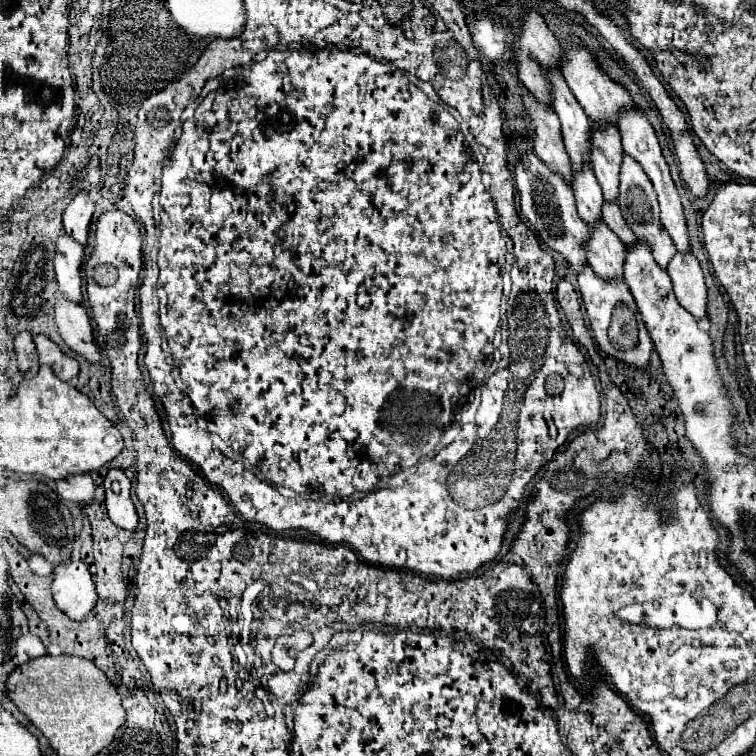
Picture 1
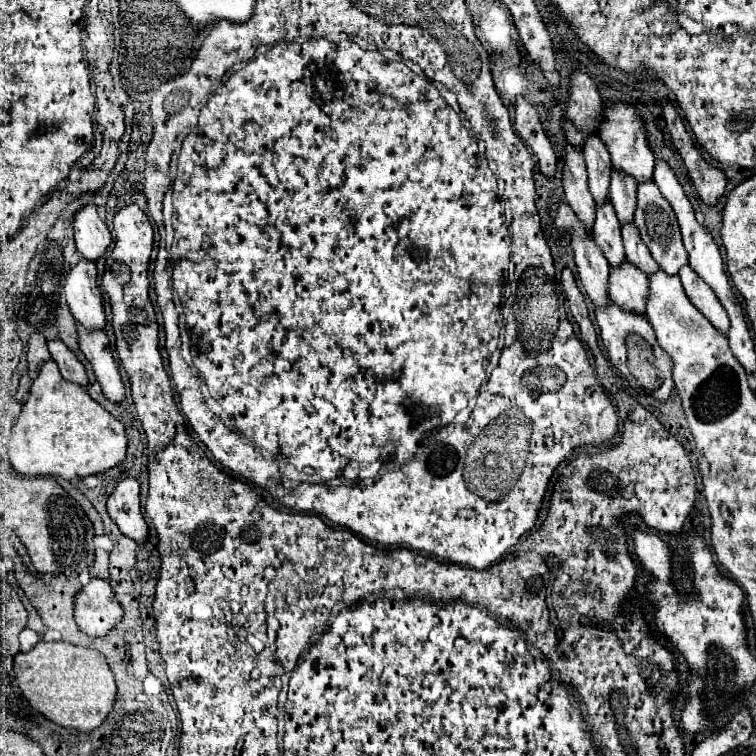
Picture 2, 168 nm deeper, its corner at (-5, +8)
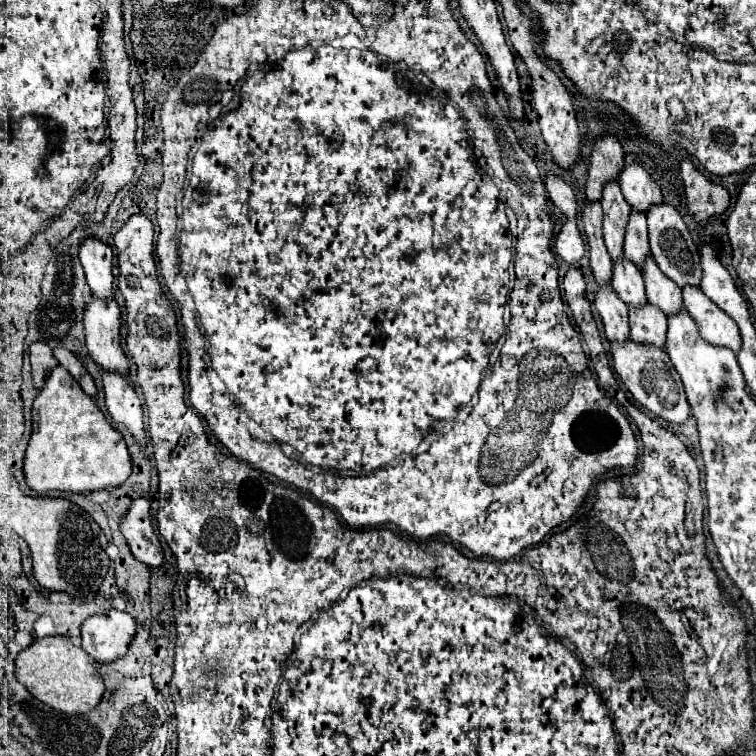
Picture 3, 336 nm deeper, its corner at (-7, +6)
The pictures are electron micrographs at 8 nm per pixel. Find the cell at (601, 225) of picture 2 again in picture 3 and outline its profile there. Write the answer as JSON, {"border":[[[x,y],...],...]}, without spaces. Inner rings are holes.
{"border":[[[620,257],[620,261],[614,261],[612,265],[612,287],[618,291],[620,299],[626,305],[644,305],[644,281],[640,275],[640,269],[632,265],[626,257]]]}

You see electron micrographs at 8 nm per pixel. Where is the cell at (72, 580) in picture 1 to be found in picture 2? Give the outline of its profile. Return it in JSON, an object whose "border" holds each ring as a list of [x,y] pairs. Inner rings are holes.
{"border":[[[92,579],[76,595],[76,625],[90,637],[104,637],[122,621],[122,607],[112,587],[102,579]]]}

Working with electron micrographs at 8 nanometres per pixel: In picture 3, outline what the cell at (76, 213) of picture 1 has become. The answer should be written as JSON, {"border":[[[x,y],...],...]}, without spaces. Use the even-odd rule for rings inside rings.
{"border":[[[86,237],[78,255],[92,293],[96,297],[112,297],[112,249],[98,237]]]}

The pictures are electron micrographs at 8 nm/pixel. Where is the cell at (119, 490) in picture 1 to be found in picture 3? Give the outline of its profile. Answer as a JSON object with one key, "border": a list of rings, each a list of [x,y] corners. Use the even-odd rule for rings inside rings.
{"border":[[[138,497],[130,503],[128,511],[120,519],[120,531],[130,545],[136,559],[150,567],[162,565],[162,547],[154,533],[152,519],[148,515],[150,503],[146,497]]]}

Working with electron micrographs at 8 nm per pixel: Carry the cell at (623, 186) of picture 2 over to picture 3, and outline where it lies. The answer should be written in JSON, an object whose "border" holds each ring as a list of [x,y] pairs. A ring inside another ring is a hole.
{"border":[[[630,211],[628,225],[626,225],[626,235],[624,235],[624,255],[640,267],[642,261],[650,255],[650,245],[648,245],[648,229],[646,229],[646,213],[640,211]]]}

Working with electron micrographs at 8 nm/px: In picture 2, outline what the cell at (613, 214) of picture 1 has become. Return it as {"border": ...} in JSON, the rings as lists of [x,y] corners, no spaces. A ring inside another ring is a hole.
{"border":[[[634,223],[622,225],[622,237],[624,237],[624,247],[626,247],[626,259],[634,267],[638,267],[646,275],[652,275],[660,269],[658,263],[652,259],[646,243],[640,239],[640,233],[634,227]]]}

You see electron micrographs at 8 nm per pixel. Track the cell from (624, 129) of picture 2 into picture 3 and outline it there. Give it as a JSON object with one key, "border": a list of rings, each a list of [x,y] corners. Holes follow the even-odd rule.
{"border":[[[626,157],[624,167],[620,169],[618,185],[624,193],[624,199],[630,203],[632,209],[648,211],[650,205],[664,201],[662,191],[654,183],[654,179],[644,171],[644,167],[638,161],[630,157]]]}

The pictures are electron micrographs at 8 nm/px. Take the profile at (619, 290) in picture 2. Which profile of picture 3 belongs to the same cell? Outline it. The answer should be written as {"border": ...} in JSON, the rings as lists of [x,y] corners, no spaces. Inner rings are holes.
{"border":[[[650,303],[640,305],[640,309],[630,309],[630,339],[638,343],[652,343],[664,347],[666,339],[666,315],[660,313]]]}

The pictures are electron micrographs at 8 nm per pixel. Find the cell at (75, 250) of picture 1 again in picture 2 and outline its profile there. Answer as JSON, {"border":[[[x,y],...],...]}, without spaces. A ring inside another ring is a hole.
{"border":[[[82,259],[66,279],[66,301],[78,325],[86,331],[104,331],[106,329],[106,313],[104,313],[104,297],[102,289],[96,283],[98,273],[96,265]]]}

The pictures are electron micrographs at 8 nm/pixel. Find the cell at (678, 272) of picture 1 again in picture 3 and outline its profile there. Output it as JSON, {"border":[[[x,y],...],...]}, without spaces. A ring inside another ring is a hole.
{"border":[[[686,285],[682,289],[682,297],[684,307],[688,309],[700,329],[700,335],[708,343],[728,347],[734,353],[740,349],[740,333],[736,329],[736,323],[726,313],[722,313],[718,305],[712,305],[712,301],[708,301],[704,293],[700,293],[700,287]]]}

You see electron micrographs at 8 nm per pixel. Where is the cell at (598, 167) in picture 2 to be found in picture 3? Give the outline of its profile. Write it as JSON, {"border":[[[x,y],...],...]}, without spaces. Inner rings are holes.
{"border":[[[616,181],[604,183],[602,189],[602,209],[604,209],[604,241],[608,247],[608,253],[612,261],[618,261],[622,255],[622,241],[624,241],[624,225],[630,215],[630,205],[624,201],[624,195],[620,193],[620,187]]]}

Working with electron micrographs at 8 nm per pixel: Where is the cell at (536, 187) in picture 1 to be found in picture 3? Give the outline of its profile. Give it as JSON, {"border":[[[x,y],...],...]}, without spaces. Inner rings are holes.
{"border":[[[598,285],[594,305],[598,309],[598,315],[604,323],[604,333],[610,341],[626,341],[628,335],[628,307],[620,297],[616,297],[616,291],[612,285]]]}

